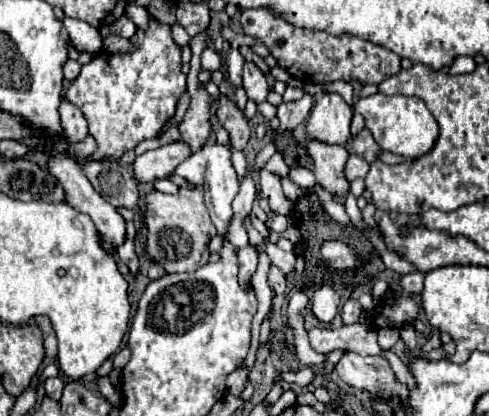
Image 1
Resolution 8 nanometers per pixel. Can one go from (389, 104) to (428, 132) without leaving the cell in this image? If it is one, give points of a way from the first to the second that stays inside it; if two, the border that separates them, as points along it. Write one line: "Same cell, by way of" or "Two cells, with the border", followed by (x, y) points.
Same cell, by way of (415, 125)

